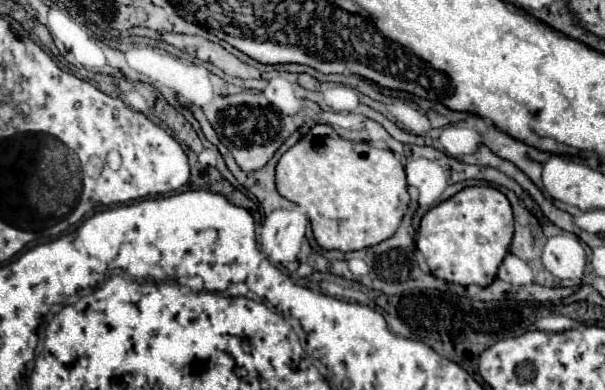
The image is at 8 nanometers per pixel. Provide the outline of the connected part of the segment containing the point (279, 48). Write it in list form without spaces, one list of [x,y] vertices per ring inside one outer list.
[[[229,37],[229,45],[265,65],[301,63],[313,67],[313,57],[305,57],[301,49],[285,49],[285,45],[261,45],[261,41],[249,41],[249,37]]]

